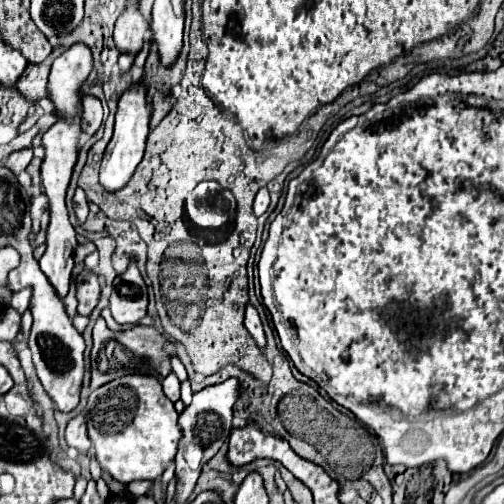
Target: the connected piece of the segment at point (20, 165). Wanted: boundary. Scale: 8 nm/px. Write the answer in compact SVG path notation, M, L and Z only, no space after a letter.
M20 149L20 151L10 153L10 157L6 161L6 167L10 167L14 173L20 173L22 169L28 167L30 159L32 159L32 149Z

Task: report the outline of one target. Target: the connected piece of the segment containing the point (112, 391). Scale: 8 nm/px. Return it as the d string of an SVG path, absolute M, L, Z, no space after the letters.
M130 373L94 389L86 403L88 437L94 445L96 459L114 479L130 483L134 479L154 481L174 461L182 429L174 403L164 397L162 385L156 377Z

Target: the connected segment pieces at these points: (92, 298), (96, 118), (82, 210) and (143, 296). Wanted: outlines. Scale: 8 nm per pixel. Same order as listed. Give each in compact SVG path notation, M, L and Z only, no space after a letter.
M84 269L78 277L76 277L76 297L78 297L78 313L80 315L90 315L92 309L98 303L100 297L100 285L98 285L98 277L96 273Z
M84 95L84 115L82 115L82 131L94 135L102 125L102 103L94 95Z
M80 187L76 189L76 195L74 195L74 211L76 211L78 223L82 225L88 217L88 199L86 199L86 193Z
M130 257L128 269L114 279L114 297L110 297L110 311L116 323L134 325L146 315L148 289L138 271L136 257Z

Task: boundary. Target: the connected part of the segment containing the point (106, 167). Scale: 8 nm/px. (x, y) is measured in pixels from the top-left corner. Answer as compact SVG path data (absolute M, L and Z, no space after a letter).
M134 83L128 91L118 101L118 111L116 111L116 125L114 125L114 135L104 151L102 157L102 167L100 167L100 185L114 193L122 189L130 177L134 175L134 169L138 167L142 153L144 153L144 143L148 137L148 123L150 123L150 111L146 109L146 89L142 83Z

